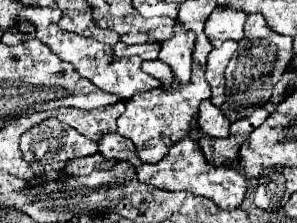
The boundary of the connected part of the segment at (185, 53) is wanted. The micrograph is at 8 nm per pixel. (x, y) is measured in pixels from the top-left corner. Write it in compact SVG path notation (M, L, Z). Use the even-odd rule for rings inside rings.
M175 22L173 38L161 44L159 58L171 66L175 78L181 84L189 82L191 64L193 64L193 50L195 50L195 32L183 28L181 22Z

